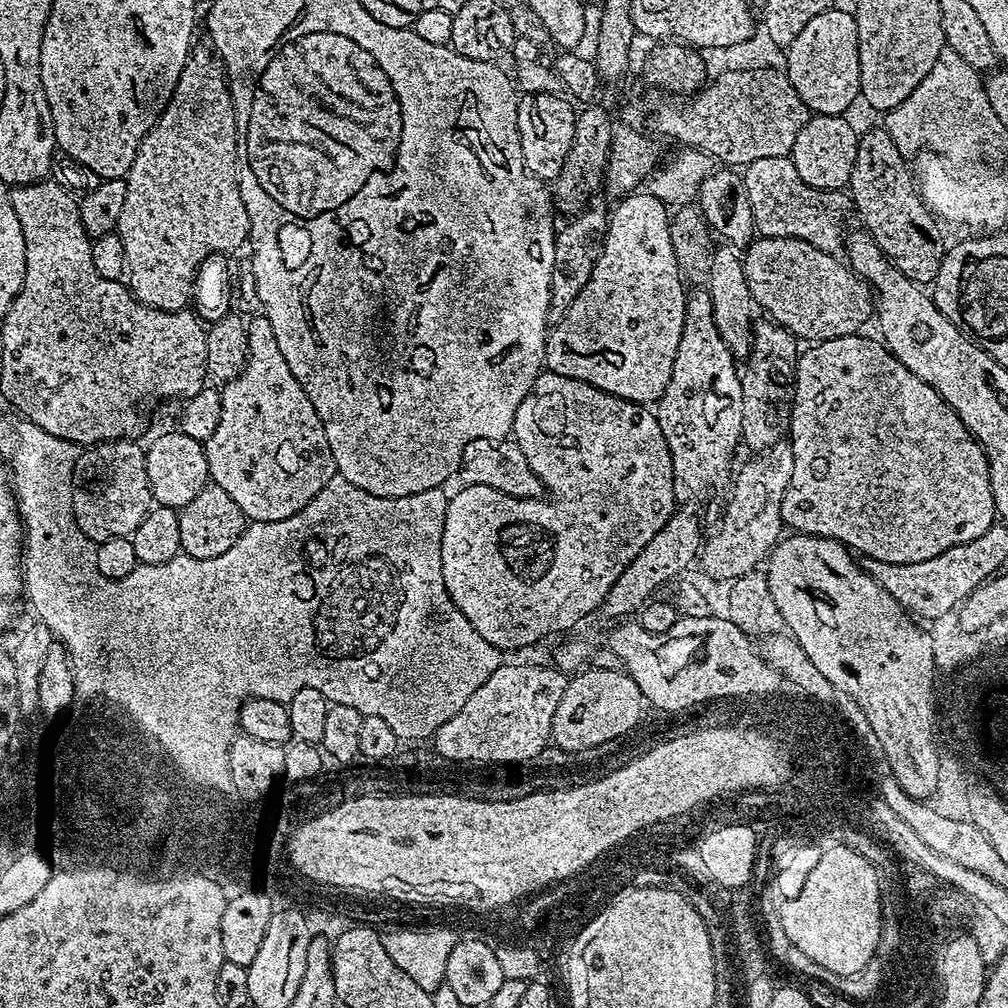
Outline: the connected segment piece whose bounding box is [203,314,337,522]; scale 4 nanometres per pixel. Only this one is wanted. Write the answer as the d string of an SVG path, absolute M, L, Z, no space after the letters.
M262 314L249 315L246 320L248 349L244 365L232 380L219 389L220 417L214 434L203 441L208 475L211 483L222 486L226 494L252 522L278 522L298 514L337 475L336 463L326 442L324 423L318 418L318 410L310 406L306 390L290 374L282 350L278 350L278 338L274 338L274 326Z

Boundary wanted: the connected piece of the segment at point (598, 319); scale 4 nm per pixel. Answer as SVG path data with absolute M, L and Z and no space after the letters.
M637 190L621 199L616 209L611 209L608 217L608 233L598 248L596 265L592 271L592 277L582 286L582 294L574 298L574 302L566 310L562 322L558 322L549 331L548 339L544 342L544 368L566 378L578 379L598 390L608 392L620 399L632 400L636 404L651 405L659 400L662 390L666 388L666 382L670 380L670 370L674 368L674 354L677 353L678 342L682 336L684 325L684 301L686 299L686 287L680 281L682 268L677 264L674 247L671 246L670 238L670 208L669 205L660 201L645 190Z

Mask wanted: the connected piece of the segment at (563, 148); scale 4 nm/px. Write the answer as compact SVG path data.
M530 93L519 97L518 134L522 142L522 158L526 166L539 180L554 182L562 170L562 162L566 162L566 154L570 154L570 146L574 142L574 126L576 125L577 109L572 109L573 101L563 95L550 93Z

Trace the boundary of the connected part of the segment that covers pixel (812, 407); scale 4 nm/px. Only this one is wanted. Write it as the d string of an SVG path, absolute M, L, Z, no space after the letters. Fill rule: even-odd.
M853 334L850 336L839 336L833 340L821 340L813 343L809 348L812 348L809 352L801 351L799 353L796 362L796 371L794 373L794 391L792 394L792 407L790 409L790 436L792 432L790 447L792 450L794 470L790 474L790 486L782 498L782 506L780 507L780 516L784 519L785 525L796 532L805 532L811 536L825 536L831 540L839 540L845 548L851 550L853 553L859 554L861 557L864 555L864 558L867 558L868 560L890 562L891 564L926 562L926 558L938 558L938 554L942 554L954 546L962 546L966 542L974 542L974 538L982 538L982 534L986 534L986 530L990 530L990 526L997 523L998 520L996 507L994 506L994 494L992 493L992 487L990 486L988 459L984 453L984 447L982 447L982 445L976 441L976 437L968 431L967 426L962 422L962 418L958 418L958 414L953 408L951 408L929 384L922 382L922 378L918 378L910 370L906 370L906 366L902 366L902 362L898 362L898 358L893 356L879 339L873 338L873 340L867 340L867 338L864 337L864 334Z

